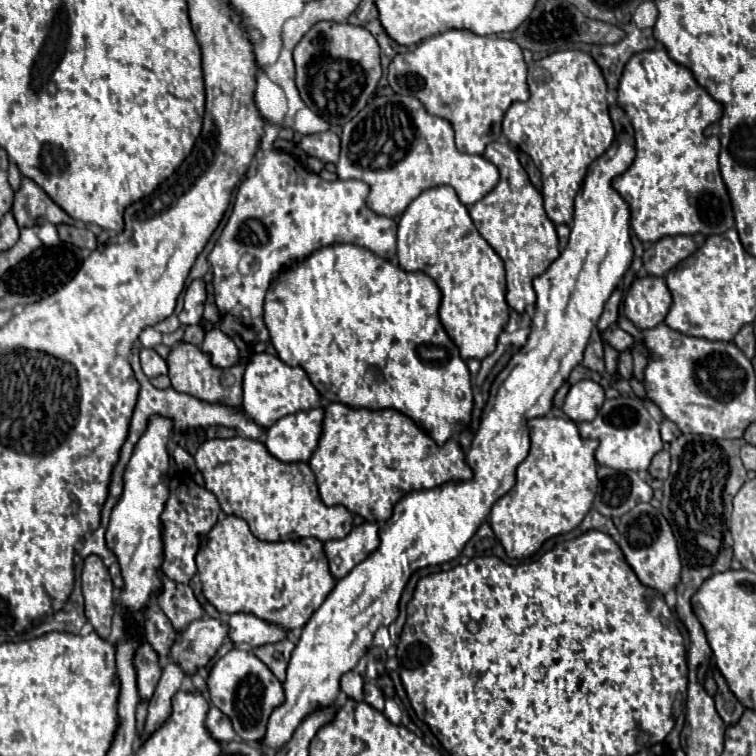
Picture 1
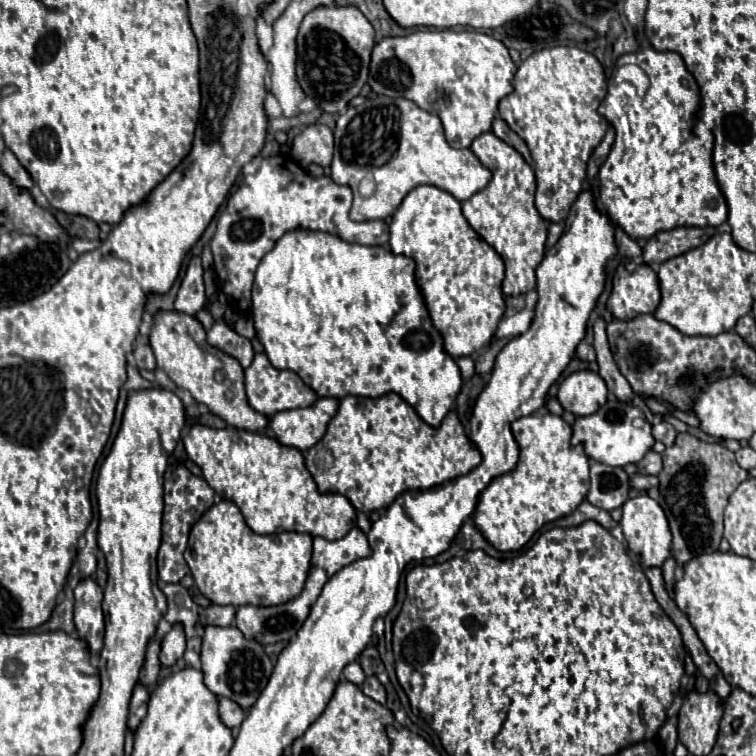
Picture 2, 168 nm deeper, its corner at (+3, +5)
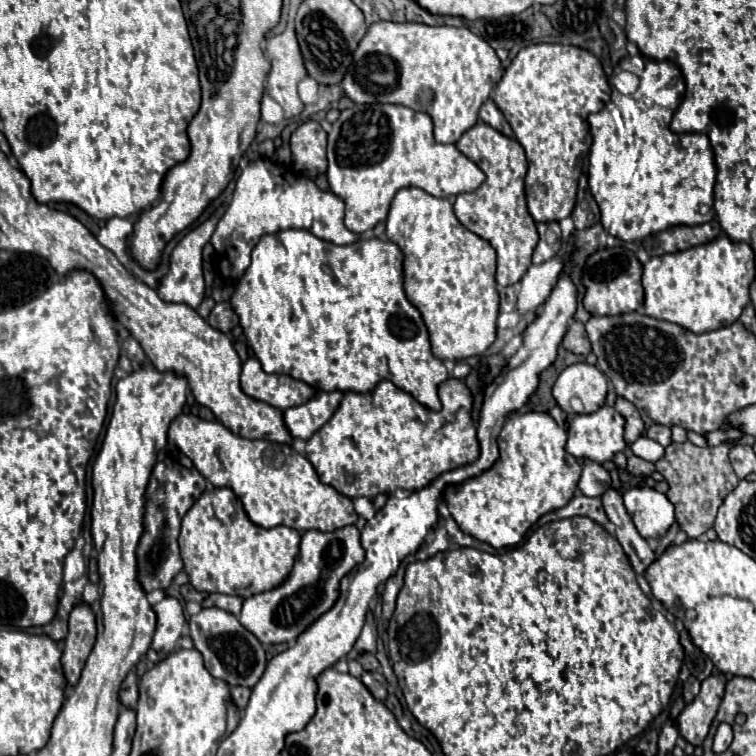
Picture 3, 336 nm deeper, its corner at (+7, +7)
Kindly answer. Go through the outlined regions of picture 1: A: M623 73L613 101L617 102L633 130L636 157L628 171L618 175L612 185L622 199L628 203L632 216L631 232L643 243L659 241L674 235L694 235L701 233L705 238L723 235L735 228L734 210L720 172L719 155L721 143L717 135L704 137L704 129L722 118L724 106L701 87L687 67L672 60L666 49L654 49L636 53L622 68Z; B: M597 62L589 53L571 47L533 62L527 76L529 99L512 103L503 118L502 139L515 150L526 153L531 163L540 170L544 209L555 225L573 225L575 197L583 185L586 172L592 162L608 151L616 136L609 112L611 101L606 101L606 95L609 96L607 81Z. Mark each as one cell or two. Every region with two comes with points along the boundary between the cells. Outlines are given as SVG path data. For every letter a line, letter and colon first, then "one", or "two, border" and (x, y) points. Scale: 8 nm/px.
A: one
B: one

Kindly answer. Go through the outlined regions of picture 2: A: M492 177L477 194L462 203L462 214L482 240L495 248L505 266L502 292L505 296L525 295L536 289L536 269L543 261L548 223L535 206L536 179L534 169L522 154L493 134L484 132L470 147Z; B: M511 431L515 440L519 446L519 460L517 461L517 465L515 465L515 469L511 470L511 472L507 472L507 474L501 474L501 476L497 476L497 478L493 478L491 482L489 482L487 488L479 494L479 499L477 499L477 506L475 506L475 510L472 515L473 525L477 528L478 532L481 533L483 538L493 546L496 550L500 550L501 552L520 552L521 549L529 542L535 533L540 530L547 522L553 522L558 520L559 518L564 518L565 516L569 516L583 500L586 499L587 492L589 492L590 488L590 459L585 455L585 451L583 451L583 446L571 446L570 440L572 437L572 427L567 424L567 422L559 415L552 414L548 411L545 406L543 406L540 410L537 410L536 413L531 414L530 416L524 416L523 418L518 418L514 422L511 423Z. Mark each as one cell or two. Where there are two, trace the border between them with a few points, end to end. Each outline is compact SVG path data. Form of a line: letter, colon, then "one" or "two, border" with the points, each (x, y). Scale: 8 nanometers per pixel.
A: one
B: one

